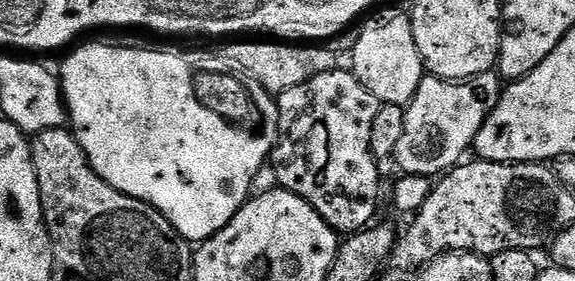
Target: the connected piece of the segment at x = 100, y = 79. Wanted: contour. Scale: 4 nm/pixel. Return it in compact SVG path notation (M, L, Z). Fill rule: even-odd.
M94 42L91 46L82 46L79 50L71 49L70 55L66 58L66 63L60 69L60 81L62 83L62 98L66 102L66 112L68 115L69 125L72 127L72 133L80 148L85 152L87 160L90 161L90 167L98 173L106 183L112 188L116 188L120 192L124 192L128 196L132 196L136 200L140 200L144 204L148 204L152 208L156 208L168 220L168 224L172 224L172 228L176 228L176 232L181 238L186 239L191 244L201 244L208 238L213 238L216 232L220 232L232 220L232 216L236 216L236 212L246 203L247 198L251 197L250 185L252 184L252 176L256 176L256 172L260 172L260 168L267 165L268 159L273 155L274 146L278 143L278 103L272 100L271 95L265 90L254 84L247 84L237 73L230 72L227 78L222 78L219 82L214 82L210 86L210 98L214 101L214 110L198 95L198 86L194 83L194 66L182 54L169 54L166 50L137 50L134 46L105 46L102 42Z

